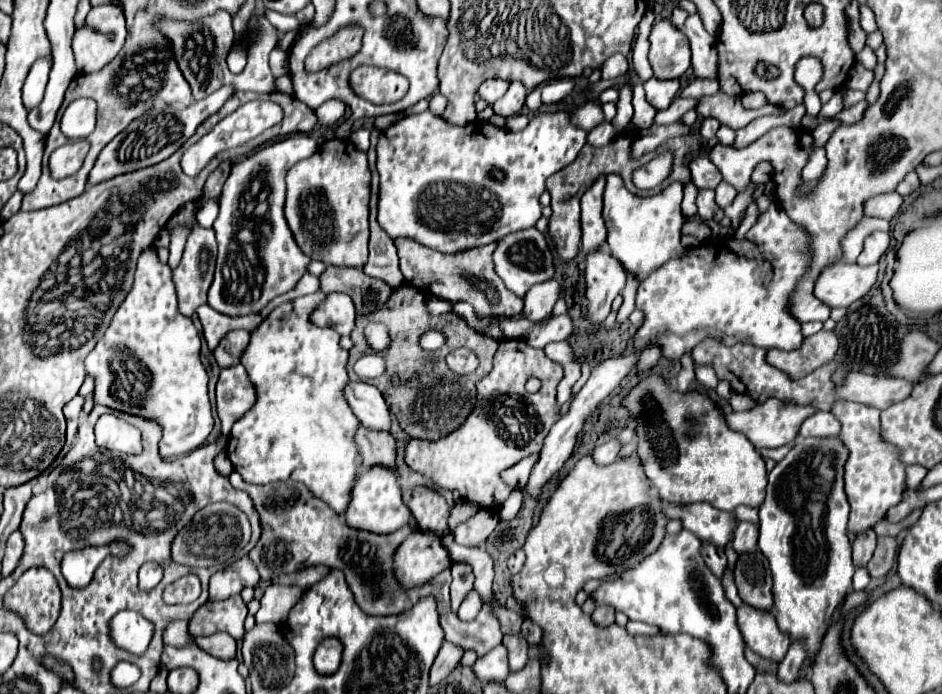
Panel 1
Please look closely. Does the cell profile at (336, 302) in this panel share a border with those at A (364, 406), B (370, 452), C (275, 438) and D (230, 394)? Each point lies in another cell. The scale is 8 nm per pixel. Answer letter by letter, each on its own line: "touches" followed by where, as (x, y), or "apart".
A: apart
B: apart
C: touches (319, 325)
D: apart

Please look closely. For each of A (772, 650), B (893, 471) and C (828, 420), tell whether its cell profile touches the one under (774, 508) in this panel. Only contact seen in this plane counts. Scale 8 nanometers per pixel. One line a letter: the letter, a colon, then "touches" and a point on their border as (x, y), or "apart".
A: touches (780, 628)
B: touches (843, 484)
C: touches (819, 437)

